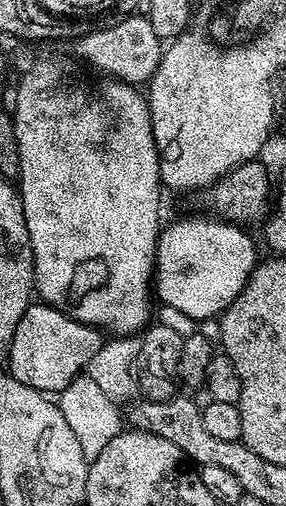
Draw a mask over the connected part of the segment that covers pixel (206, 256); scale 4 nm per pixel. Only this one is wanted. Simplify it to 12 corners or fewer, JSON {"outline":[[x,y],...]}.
{"outline":[[212,216],[160,231],[153,288],[196,322],[223,314],[259,257]]}

